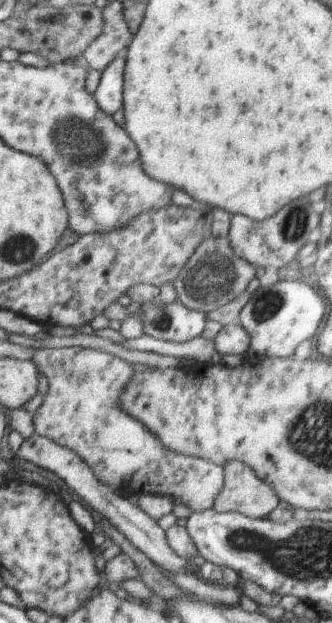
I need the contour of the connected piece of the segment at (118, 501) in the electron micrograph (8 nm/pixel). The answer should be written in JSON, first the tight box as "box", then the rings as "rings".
{"box":[16,434,189,573],"rings":[[[35,434],[26,439],[16,454],[16,461],[24,459],[26,462],[32,462],[42,469],[51,471],[62,478],[68,484],[68,487],[78,494],[92,509],[96,510],[101,517],[106,517],[112,527],[116,527],[120,534],[136,549],[139,549],[158,569],[170,571],[170,573],[187,573],[189,561],[178,557],[176,553],[168,546],[166,530],[162,529],[158,523],[149,517],[142,509],[132,505],[128,498],[122,496],[121,492],[114,492],[108,485],[104,485],[96,479],[96,476],[90,467],[70,449],[56,445],[48,437],[42,437]]]}

